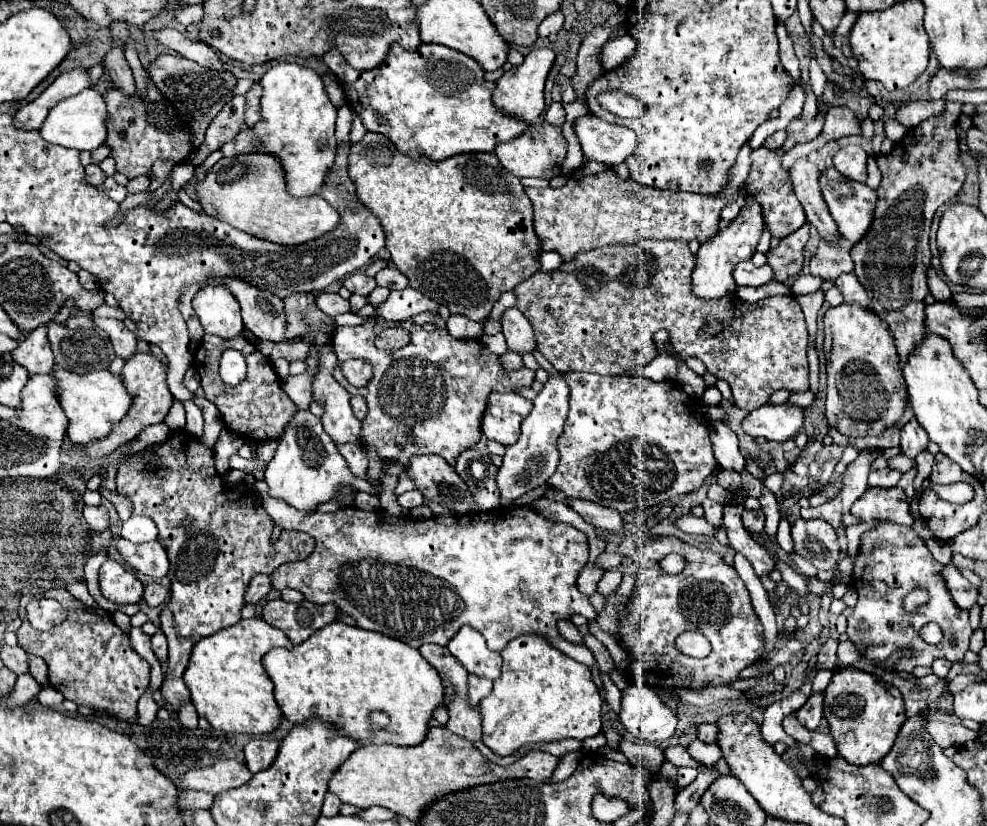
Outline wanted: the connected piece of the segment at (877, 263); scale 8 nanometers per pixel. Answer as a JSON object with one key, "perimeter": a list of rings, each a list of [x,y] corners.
{"perimeter":[[[950,101],[946,103],[946,113],[940,117],[930,117],[928,121],[920,123],[918,127],[910,129],[902,141],[894,145],[888,155],[878,155],[876,163],[882,171],[882,183],[878,187],[878,205],[874,211],[874,223],[866,237],[852,247],[852,261],[854,261],[854,275],[866,289],[870,297],[870,309],[888,323],[894,343],[900,355],[900,369],[904,367],[908,355],[918,347],[924,337],[924,297],[928,295],[928,279],[926,279],[926,265],[930,263],[930,247],[928,247],[928,233],[932,225],[932,217],[940,205],[956,197],[962,189],[966,179],[966,167],[960,163],[958,155],[958,135],[956,135],[956,121],[962,113],[962,103]]]}

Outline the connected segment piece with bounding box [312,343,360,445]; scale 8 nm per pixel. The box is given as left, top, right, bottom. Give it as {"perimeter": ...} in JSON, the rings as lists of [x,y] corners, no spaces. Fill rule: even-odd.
{"perimeter":[[[326,343],[318,353],[318,371],[312,377],[314,399],[324,405],[322,425],[334,443],[360,443],[360,421],[350,407],[350,393],[332,377],[336,353],[332,343]]]}

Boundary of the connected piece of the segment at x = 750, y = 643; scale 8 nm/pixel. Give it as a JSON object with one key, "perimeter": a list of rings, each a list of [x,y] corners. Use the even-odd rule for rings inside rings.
{"perimeter":[[[654,537],[648,539],[646,545],[640,547],[642,557],[636,571],[636,587],[634,587],[634,601],[628,605],[628,617],[620,619],[620,641],[624,649],[628,649],[628,661],[630,671],[628,679],[636,681],[638,677],[650,681],[652,685],[668,685],[668,687],[720,687],[726,681],[738,679],[738,673],[746,669],[748,665],[756,663],[764,653],[764,633],[762,623],[758,615],[754,613],[754,607],[750,605],[750,593],[746,585],[742,583],[740,575],[732,565],[728,565],[718,553],[710,549],[698,549],[694,545],[688,545],[676,537]],[[668,553],[678,553],[686,559],[686,567],[678,575],[670,575],[662,571],[660,561]],[[684,631],[700,631],[710,643],[712,653],[706,659],[692,659],[684,657],[680,651],[676,651],[676,637]]]}

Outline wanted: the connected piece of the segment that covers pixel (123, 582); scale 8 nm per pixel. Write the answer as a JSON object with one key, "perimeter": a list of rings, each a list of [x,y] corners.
{"perimeter":[[[108,559],[100,567],[98,581],[100,581],[102,595],[116,605],[138,603],[142,599],[142,591],[144,591],[142,581],[114,559]]]}

